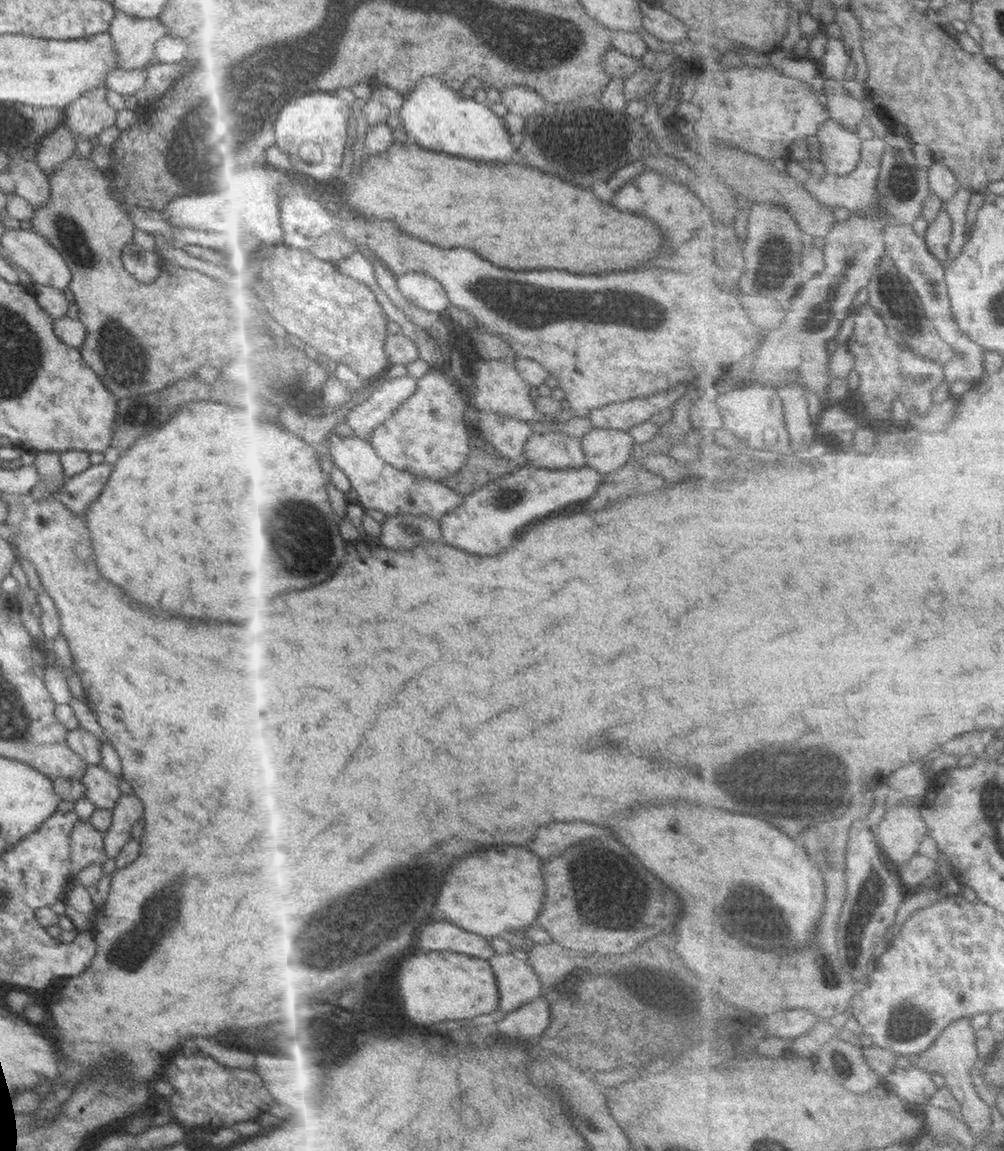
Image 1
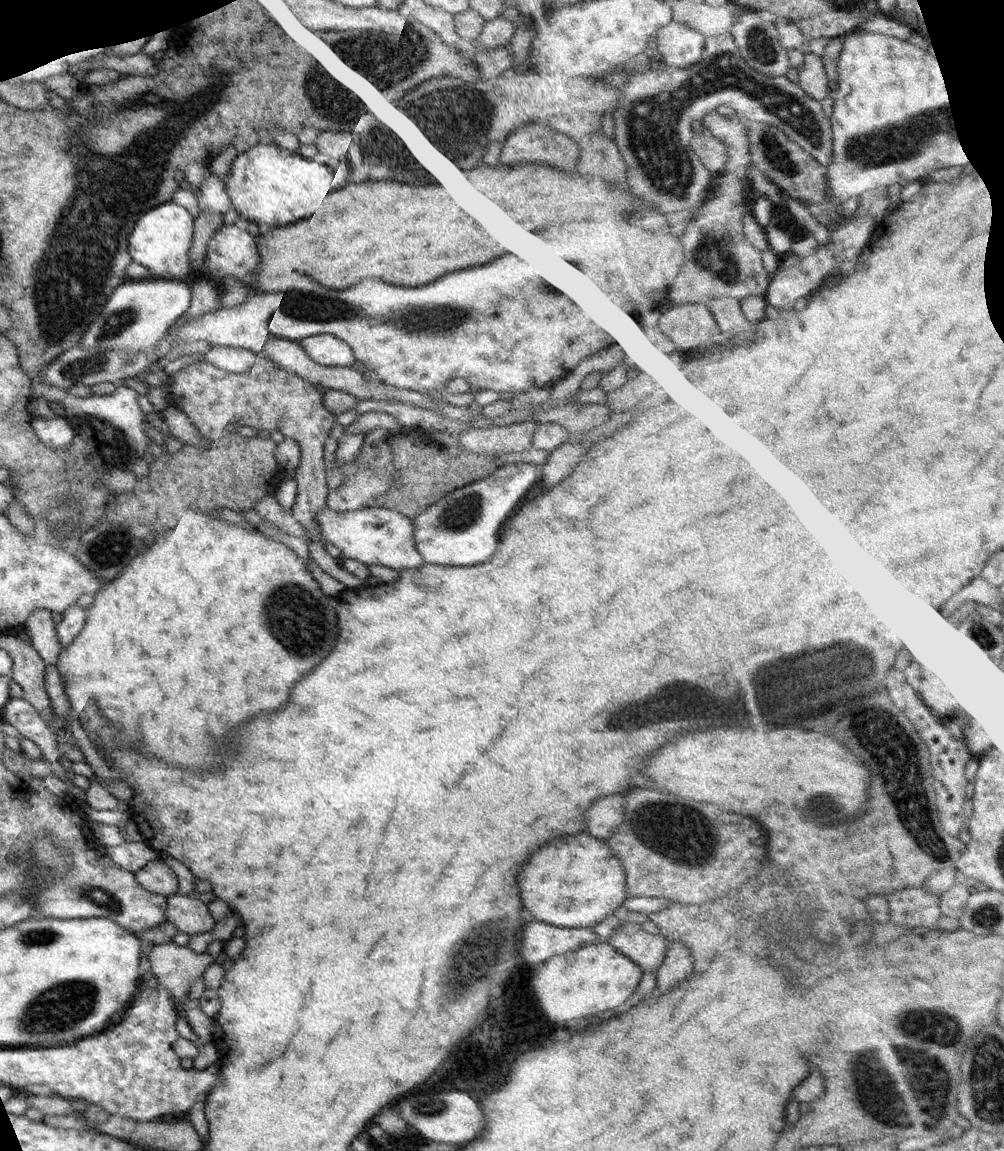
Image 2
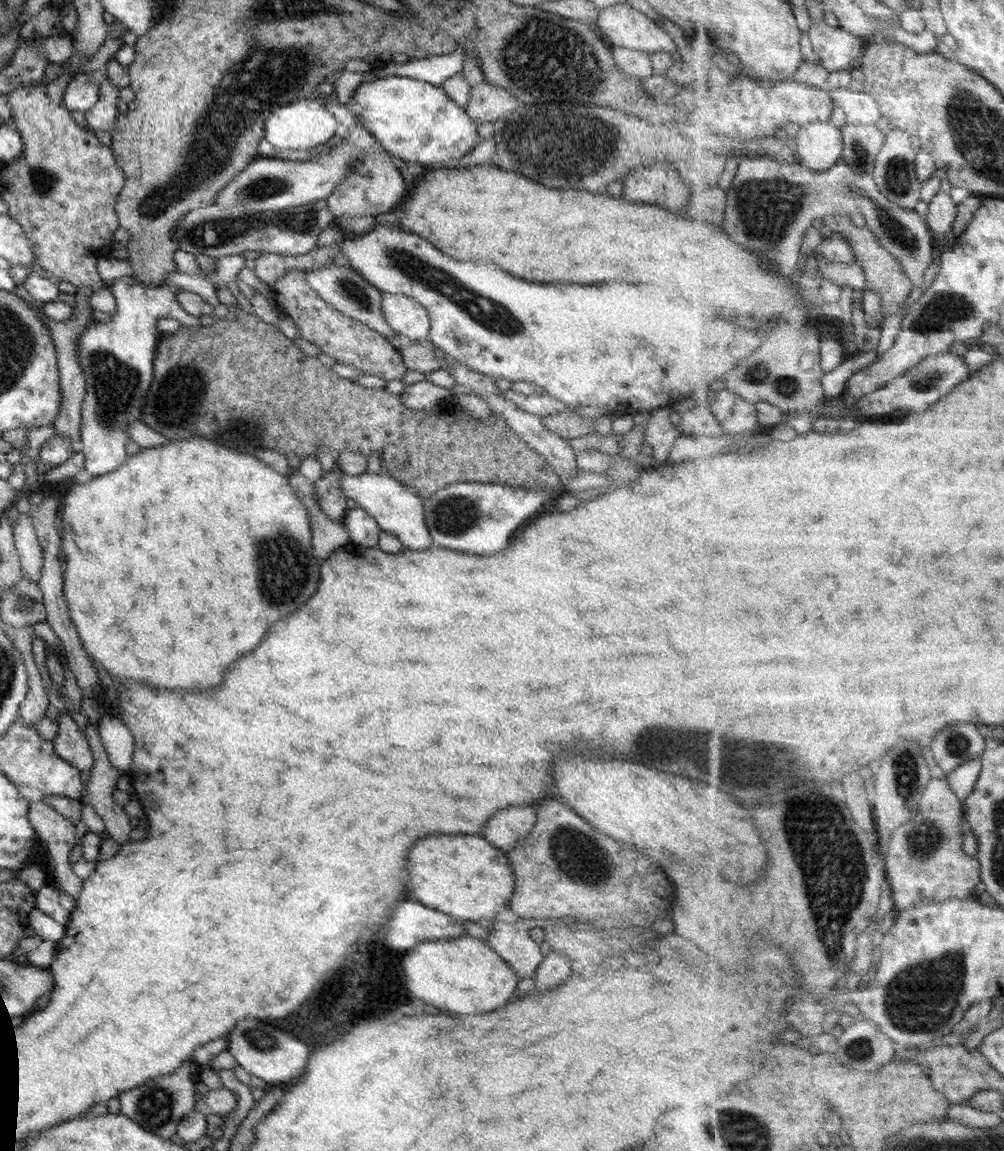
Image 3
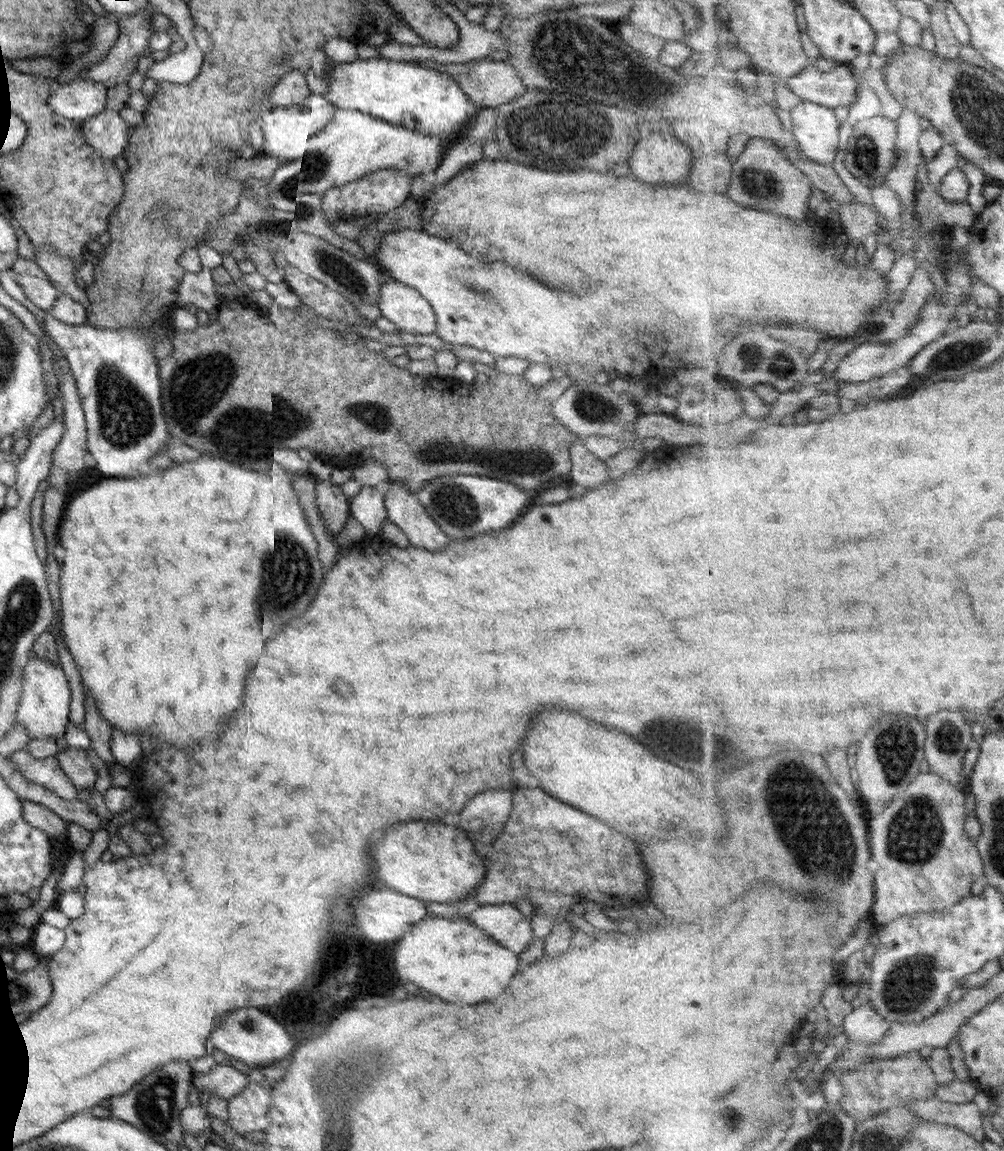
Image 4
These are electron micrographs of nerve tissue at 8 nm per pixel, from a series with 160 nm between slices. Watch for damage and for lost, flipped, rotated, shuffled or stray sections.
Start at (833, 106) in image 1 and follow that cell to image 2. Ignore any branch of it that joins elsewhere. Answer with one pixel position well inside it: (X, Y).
(711, 21)

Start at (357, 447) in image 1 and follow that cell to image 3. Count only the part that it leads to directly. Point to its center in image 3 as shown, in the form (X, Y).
(397, 509)

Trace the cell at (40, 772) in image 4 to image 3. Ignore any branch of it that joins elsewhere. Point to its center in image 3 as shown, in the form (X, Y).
(22, 756)

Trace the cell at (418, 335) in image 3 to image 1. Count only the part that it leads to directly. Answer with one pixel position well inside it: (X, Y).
(420, 291)

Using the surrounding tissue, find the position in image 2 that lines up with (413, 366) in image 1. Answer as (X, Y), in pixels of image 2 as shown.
(343, 414)

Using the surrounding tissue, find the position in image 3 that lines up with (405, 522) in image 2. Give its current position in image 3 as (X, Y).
(427, 497)

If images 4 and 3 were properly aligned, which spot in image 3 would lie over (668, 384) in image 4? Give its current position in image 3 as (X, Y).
(660, 396)

